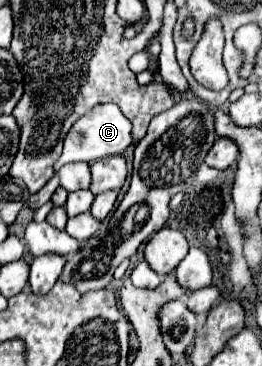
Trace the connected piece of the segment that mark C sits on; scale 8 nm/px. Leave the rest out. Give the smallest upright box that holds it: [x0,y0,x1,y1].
[55,104,133,170]

